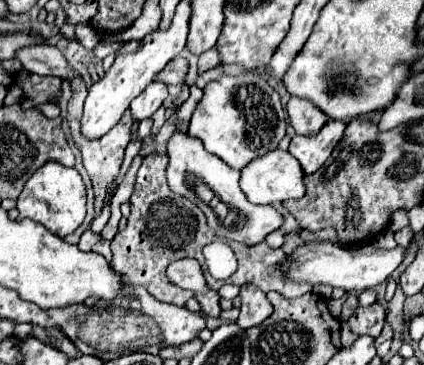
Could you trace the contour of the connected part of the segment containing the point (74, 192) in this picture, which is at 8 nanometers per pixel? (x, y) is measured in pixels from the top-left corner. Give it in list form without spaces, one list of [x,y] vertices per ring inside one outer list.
[[[49,161],[37,173],[33,173],[25,183],[17,199],[17,209],[19,209],[19,217],[29,217],[41,223],[43,227],[47,227],[51,233],[59,237],[67,237],[85,219],[85,183],[75,169]]]

